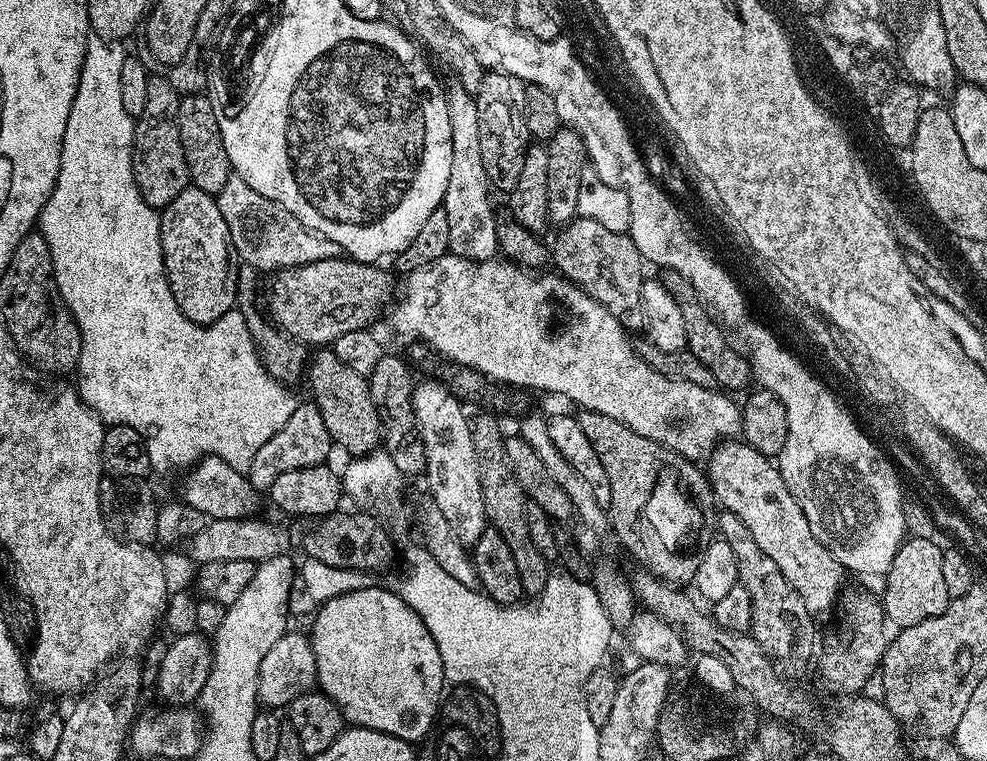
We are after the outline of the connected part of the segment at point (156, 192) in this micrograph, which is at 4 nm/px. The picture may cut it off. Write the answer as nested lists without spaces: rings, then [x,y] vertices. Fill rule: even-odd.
[[[156,102],[147,104],[144,113],[135,121],[132,173],[142,198],[157,210],[167,209],[174,198],[189,187],[188,163],[180,145],[178,130],[171,119],[163,120],[160,117],[160,108]]]

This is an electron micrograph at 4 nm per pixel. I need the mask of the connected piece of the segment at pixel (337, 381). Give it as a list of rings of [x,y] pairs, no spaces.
[[[330,348],[325,354],[316,352],[313,355],[308,376],[309,374],[311,388],[309,391],[319,408],[322,425],[329,432],[333,443],[337,447],[342,446],[352,456],[364,456],[371,453],[381,441],[382,429],[376,406],[368,400],[369,379],[344,364]]]

